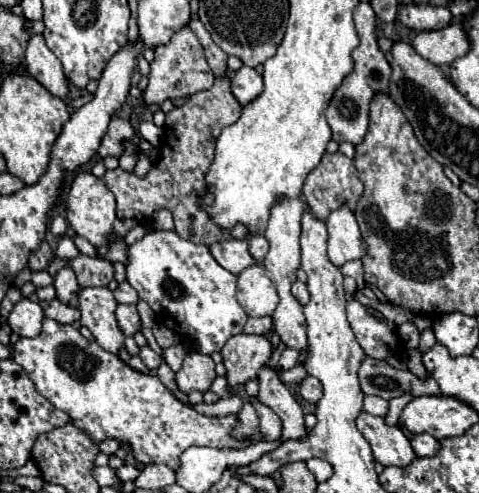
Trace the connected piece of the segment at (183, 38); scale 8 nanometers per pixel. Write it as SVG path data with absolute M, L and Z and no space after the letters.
M189 26L177 30L169 44L157 46L155 48L155 60L151 62L151 72L149 72L149 84L143 92L143 100L147 106L151 104L163 104L167 98L189 98L201 90L207 90L213 86L213 72L203 56L203 48L193 34Z

